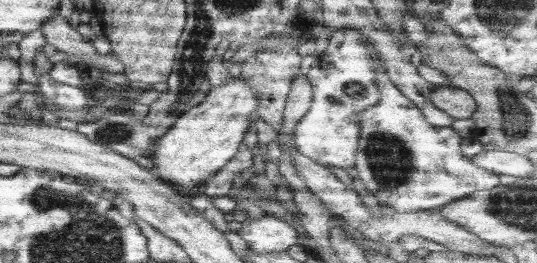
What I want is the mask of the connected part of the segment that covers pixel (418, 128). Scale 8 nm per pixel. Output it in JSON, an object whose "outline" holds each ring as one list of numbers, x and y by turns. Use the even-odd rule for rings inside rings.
{"outline":[[380,62,376,65,378,93,377,105,361,113,361,129,357,148,357,179,375,195,379,203,389,205,397,213,438,210,450,201,457,201,470,193,491,189,499,185,499,176,472,164,472,161,461,153,463,137,452,127,434,127,425,121,422,111,407,99,399,88,389,79,386,66]]}

